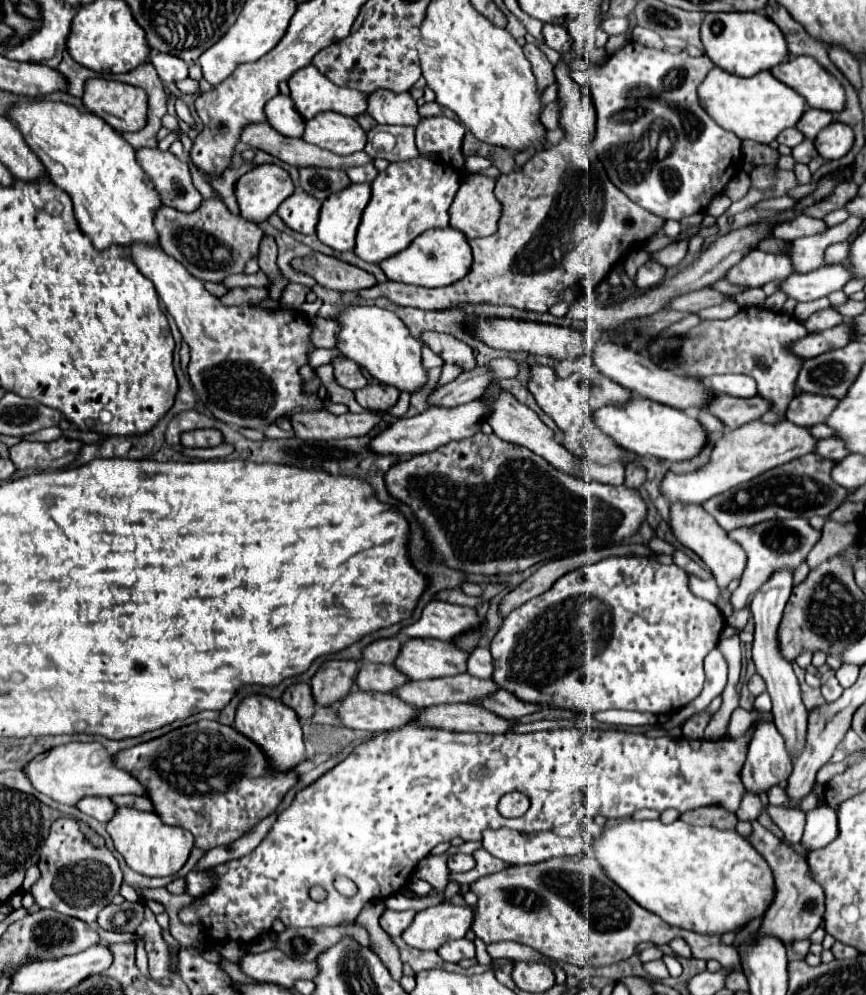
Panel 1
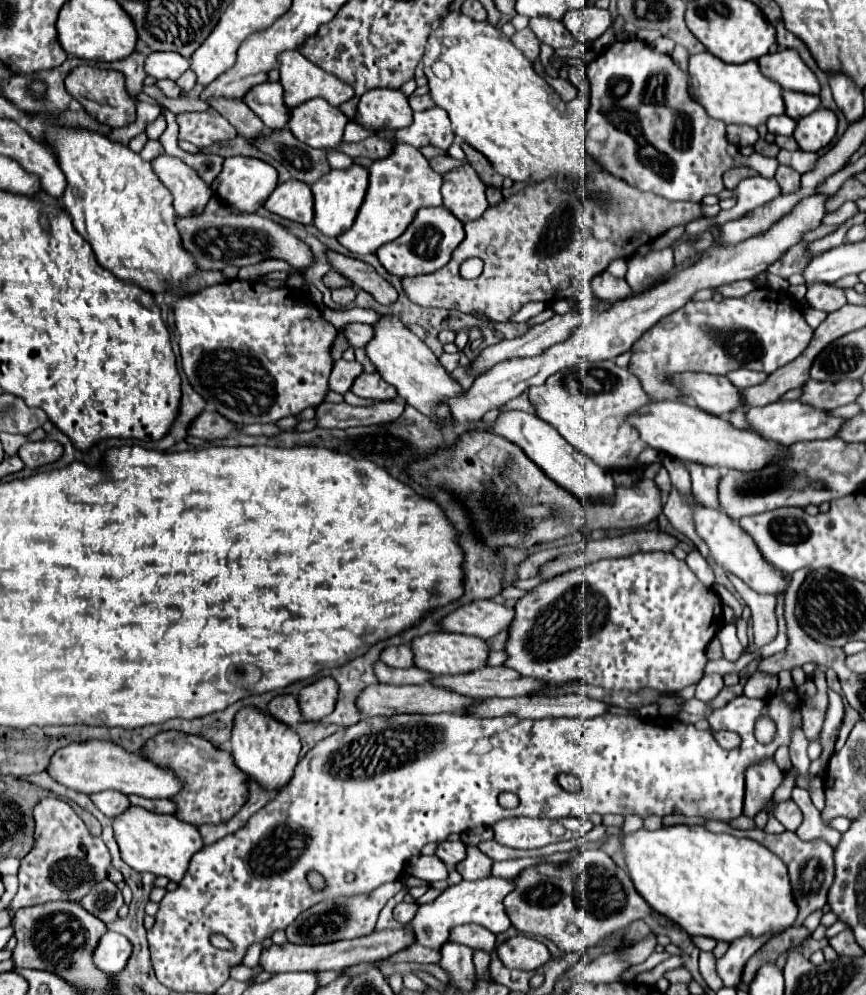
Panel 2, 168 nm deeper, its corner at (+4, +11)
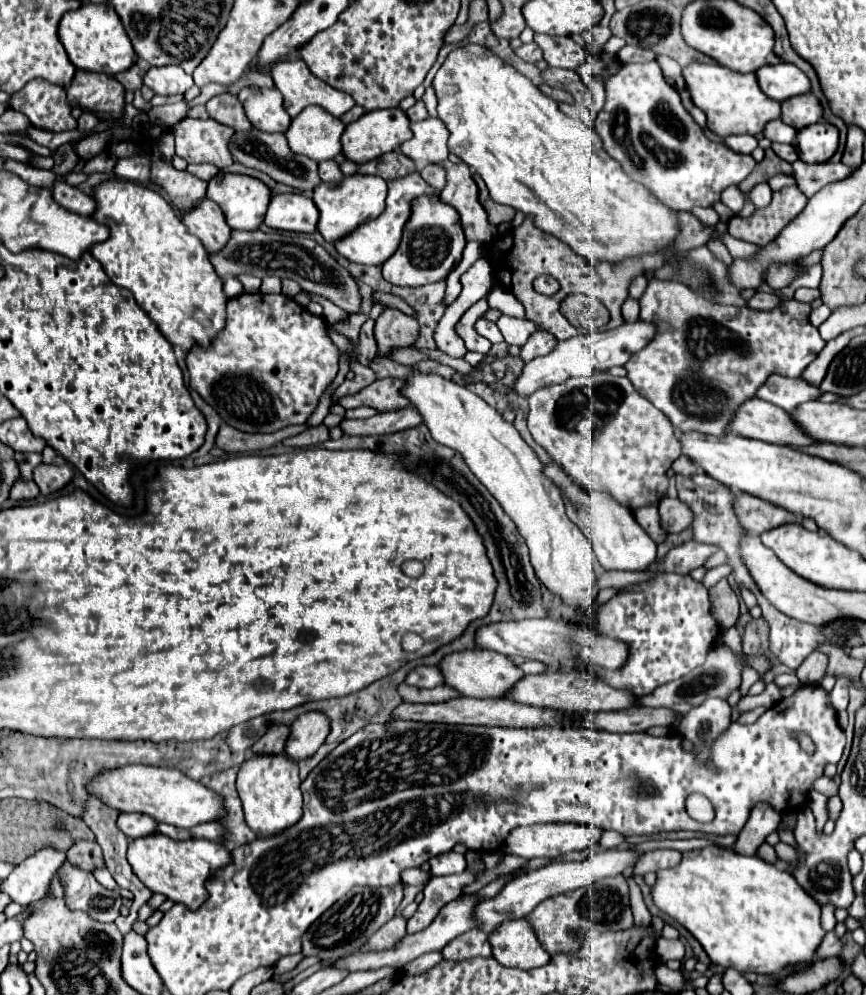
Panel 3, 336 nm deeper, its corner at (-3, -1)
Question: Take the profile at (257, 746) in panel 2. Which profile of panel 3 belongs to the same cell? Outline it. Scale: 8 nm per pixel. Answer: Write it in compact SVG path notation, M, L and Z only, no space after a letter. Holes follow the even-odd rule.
M286 753L278 757L248 757L240 765L236 789L242 799L246 823L258 835L276 835L282 829L294 825L302 817L302 791L300 791L298 763Z

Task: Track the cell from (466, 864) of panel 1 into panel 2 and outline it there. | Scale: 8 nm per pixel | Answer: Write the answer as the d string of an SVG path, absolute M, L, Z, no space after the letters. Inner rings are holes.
M443 841L437 845L437 851L435 855L447 865L447 867L453 867L457 863L461 863L465 859L465 845L461 841L457 843L451 843L451 841Z

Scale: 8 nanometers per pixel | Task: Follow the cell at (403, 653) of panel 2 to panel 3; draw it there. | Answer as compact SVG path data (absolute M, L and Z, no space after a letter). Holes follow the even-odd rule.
M420 665L418 669L412 669L408 675L406 675L406 683L408 685L414 685L414 687L436 687L436 685L442 685L442 673L438 671L438 667L426 667L426 665Z

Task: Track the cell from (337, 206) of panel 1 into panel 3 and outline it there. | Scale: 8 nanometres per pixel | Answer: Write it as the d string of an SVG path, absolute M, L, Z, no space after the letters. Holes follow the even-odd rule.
M356 173L352 177L346 177L342 183L320 183L314 189L312 195L318 211L320 211L320 219L318 219L318 231L322 233L322 237L326 241L340 241L346 235L350 235L352 231L356 231L362 223L368 223L372 219L376 219L382 211L384 211L384 199L386 199L386 181L382 177L376 175L362 175Z

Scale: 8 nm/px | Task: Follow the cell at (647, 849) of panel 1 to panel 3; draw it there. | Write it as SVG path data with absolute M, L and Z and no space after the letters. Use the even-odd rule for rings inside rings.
M718 845L684 851L678 867L656 871L652 899L662 913L670 915L698 939L714 965L724 969L732 967L742 973L754 971L772 975L790 963L810 961L824 937L824 929L820 927L820 905L816 905L788 871L756 855L740 855Z

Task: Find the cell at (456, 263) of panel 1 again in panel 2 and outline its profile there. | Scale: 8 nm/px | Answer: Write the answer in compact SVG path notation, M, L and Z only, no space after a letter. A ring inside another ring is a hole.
M423 207L415 213L415 219L411 221L411 227L407 227L403 237L391 241L391 245L383 245L383 249L377 251L377 257L391 275L415 277L423 273L433 273L447 265L453 249L463 239L463 223L455 215L451 215L445 207Z

